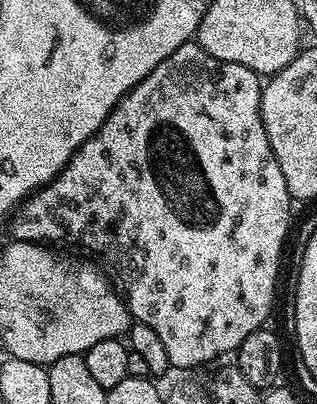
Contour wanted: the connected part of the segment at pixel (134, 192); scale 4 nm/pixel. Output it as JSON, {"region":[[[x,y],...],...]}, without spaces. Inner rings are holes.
{"region":[[[189,41],[174,49],[150,73],[124,92],[119,103],[113,107],[104,122],[89,134],[88,138],[76,148],[64,164],[63,169],[52,175],[43,185],[36,187],[23,200],[20,215],[28,223],[40,227],[44,235],[60,239],[69,235],[80,243],[85,243],[92,251],[105,255],[120,270],[124,282],[123,294],[126,306],[139,322],[150,325],[162,341],[168,354],[169,364],[174,367],[192,367],[212,359],[215,355],[235,352],[237,347],[251,331],[265,326],[272,302],[276,299],[276,278],[280,275],[280,254],[284,251],[284,238],[288,235],[288,218],[292,215],[294,196],[289,193],[286,177],[278,169],[278,161],[270,149],[266,129],[260,116],[261,76],[246,65],[232,63],[229,59],[219,59],[195,41]]]}

